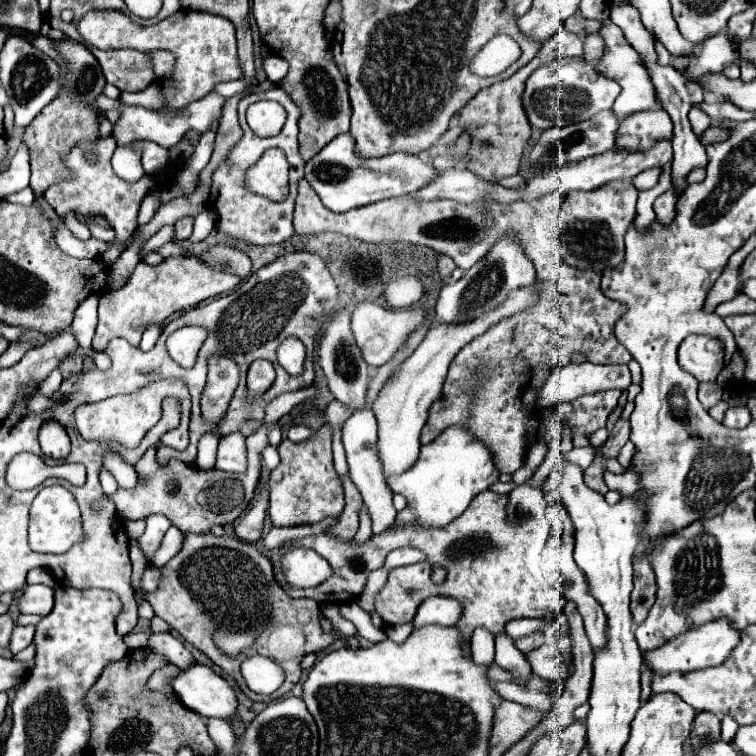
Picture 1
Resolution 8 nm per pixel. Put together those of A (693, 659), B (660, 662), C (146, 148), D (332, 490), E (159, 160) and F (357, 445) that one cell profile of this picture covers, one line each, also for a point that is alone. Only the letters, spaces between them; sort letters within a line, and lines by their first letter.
A B
C E
D
F

